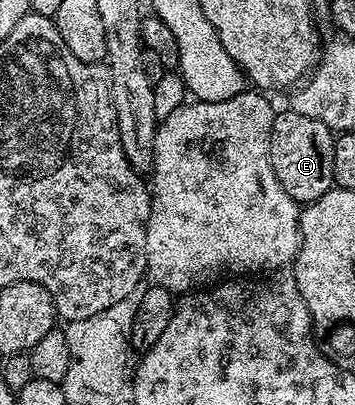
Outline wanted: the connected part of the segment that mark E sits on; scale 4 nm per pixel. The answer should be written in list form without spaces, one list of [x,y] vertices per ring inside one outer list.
[[[293,111],[277,112],[268,140],[268,158],[278,183],[298,203],[322,199],[334,187],[334,133],[318,119]]]

